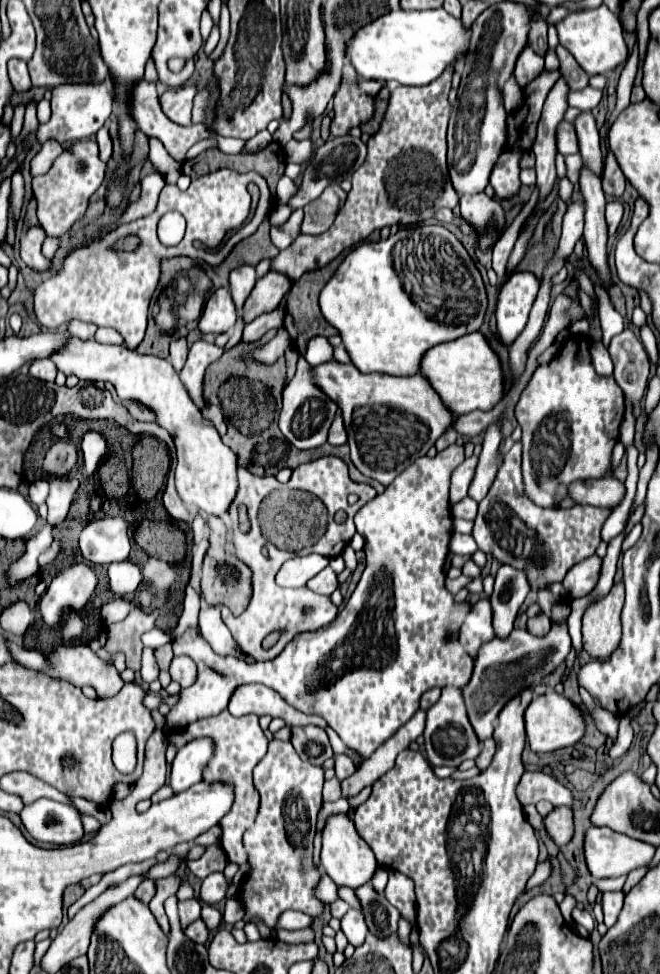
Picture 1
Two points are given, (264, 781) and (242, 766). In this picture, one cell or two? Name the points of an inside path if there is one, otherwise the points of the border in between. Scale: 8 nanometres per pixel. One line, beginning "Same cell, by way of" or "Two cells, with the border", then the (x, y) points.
Two cells, with the border (248, 859), (243, 837), (254, 825), (260, 807), (260, 795), (253, 783), (253, 769), (267, 754), (270, 742)

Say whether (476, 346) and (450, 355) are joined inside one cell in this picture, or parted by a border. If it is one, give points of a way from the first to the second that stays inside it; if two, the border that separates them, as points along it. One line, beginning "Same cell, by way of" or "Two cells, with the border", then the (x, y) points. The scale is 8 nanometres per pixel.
Same cell, by way of (464, 353)

